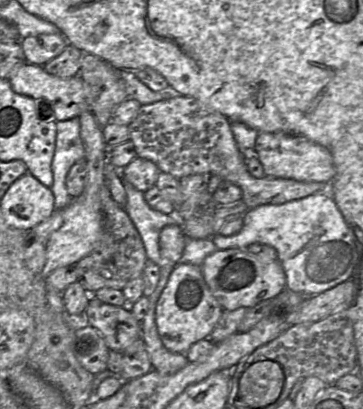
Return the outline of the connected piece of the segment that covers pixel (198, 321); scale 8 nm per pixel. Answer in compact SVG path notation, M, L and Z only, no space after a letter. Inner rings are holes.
M177 264L157 303L157 331L169 351L185 354L195 343L209 338L223 311L204 280L201 266Z

